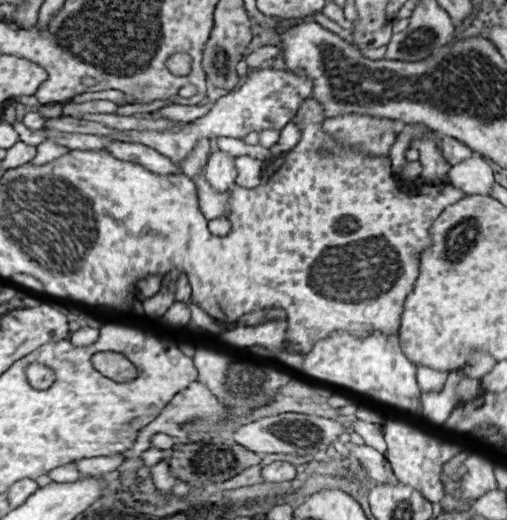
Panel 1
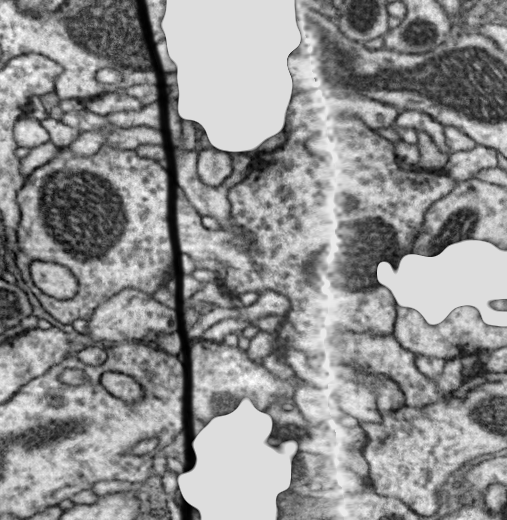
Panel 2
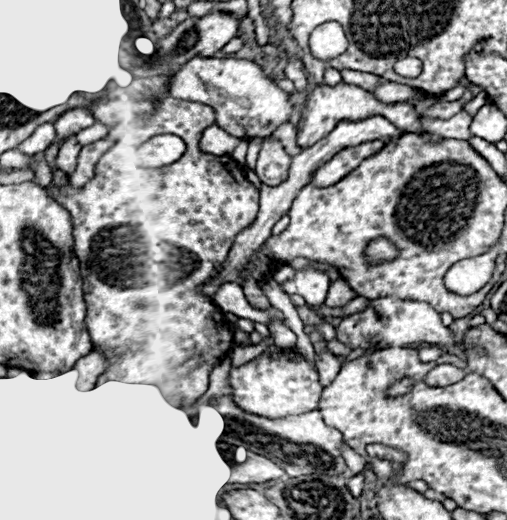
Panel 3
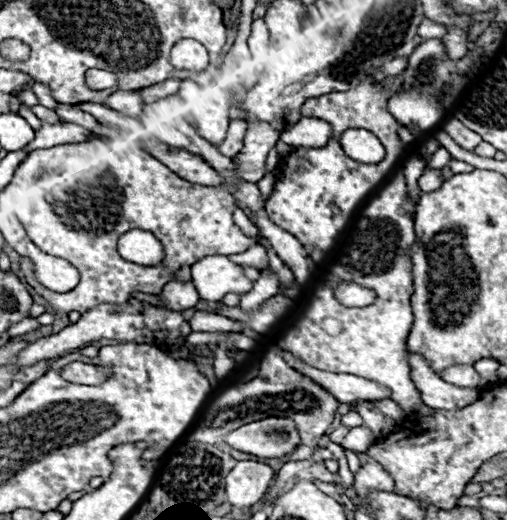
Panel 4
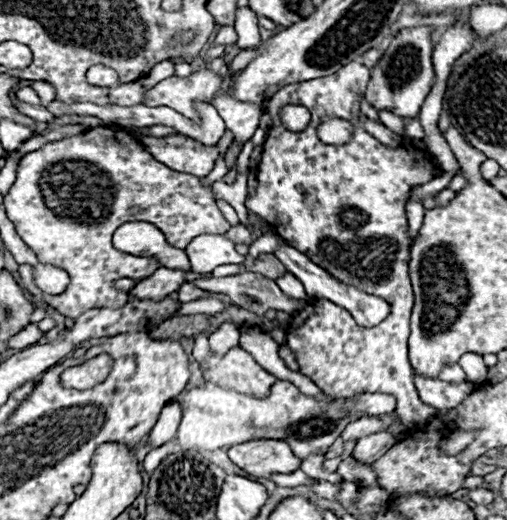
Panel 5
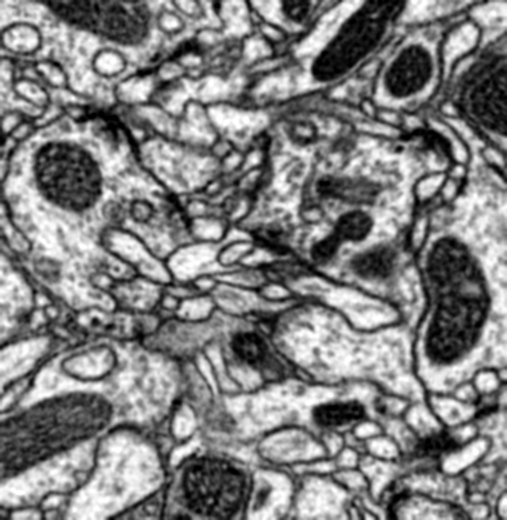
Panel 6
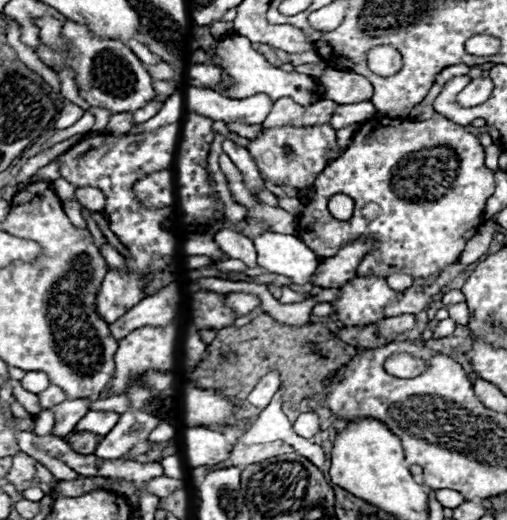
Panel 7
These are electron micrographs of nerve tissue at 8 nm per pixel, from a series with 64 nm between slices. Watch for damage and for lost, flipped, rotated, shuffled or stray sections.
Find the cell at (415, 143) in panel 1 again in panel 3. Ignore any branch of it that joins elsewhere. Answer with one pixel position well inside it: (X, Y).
(66, 161)

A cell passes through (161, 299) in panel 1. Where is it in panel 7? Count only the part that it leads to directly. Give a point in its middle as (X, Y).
(359, 302)

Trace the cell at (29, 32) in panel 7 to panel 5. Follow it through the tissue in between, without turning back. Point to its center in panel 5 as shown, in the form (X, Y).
(487, 20)

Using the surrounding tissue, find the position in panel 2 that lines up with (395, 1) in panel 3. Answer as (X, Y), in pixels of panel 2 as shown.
(125, 11)

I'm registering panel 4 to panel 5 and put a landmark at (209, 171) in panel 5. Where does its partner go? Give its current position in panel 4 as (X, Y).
(224, 184)

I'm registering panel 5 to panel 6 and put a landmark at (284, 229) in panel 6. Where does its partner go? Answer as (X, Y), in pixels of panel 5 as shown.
(289, 214)

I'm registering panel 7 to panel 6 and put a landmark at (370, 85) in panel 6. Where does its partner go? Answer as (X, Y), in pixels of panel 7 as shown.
(153, 83)

